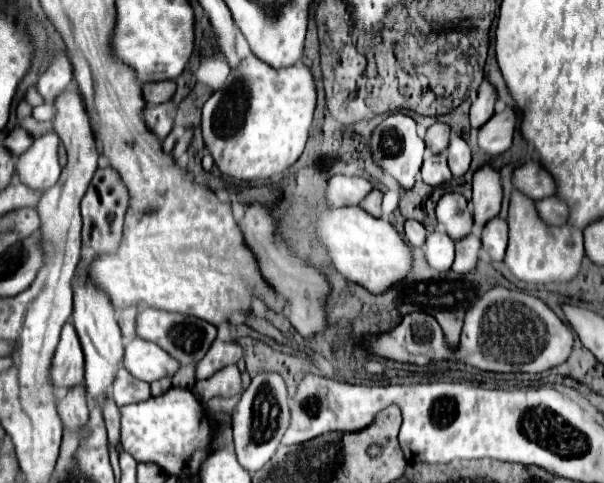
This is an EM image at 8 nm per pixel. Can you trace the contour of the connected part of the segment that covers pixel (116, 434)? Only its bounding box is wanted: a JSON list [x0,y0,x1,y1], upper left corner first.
[102,398,120,450]

